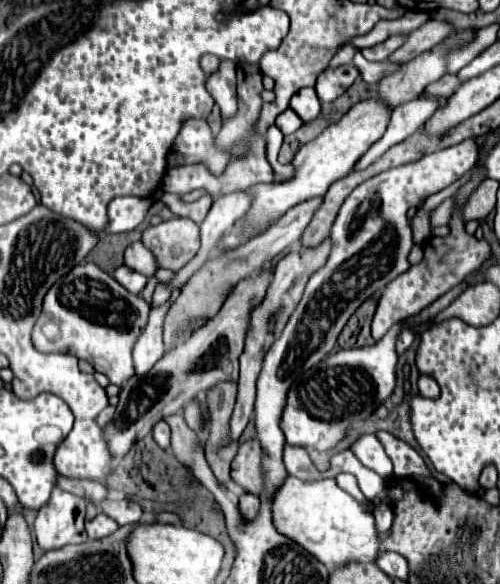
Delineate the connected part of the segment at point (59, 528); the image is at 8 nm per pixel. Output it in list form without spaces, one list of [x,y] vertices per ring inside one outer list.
[[[54,488],[50,502],[38,510],[34,520],[34,536],[38,546],[46,550],[56,550],[66,544],[86,542],[84,530],[86,502],[70,492]]]

